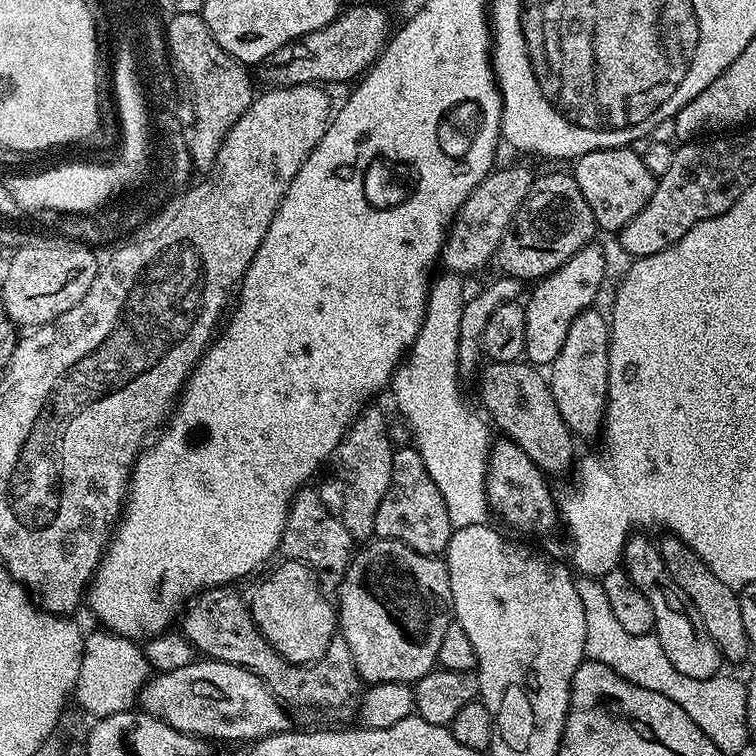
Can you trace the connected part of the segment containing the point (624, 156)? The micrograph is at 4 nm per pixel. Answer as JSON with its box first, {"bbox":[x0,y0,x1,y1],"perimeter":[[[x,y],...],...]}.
{"bbox":[574,147,657,234],"perimeter":[[[635,147],[607,148],[582,154],[574,161],[576,185],[583,207],[592,211],[596,224],[612,234],[619,233],[638,214],[656,189],[657,177],[647,168],[643,155]]]}

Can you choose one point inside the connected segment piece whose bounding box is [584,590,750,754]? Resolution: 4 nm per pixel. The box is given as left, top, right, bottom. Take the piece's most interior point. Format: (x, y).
(717, 709)

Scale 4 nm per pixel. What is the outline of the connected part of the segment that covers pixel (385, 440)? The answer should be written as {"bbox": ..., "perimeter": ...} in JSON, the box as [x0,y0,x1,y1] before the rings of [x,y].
{"bbox":[318,406,394,541],"perimeter":[[[369,406],[357,416],[355,423],[348,429],[348,433],[344,435],[342,442],[330,457],[332,472],[336,477],[329,484],[319,485],[318,491],[324,498],[325,506],[347,526],[348,532],[357,541],[367,541],[376,531],[378,506],[382,498],[386,498],[386,490],[390,490],[393,451],[394,443],[392,444],[391,438],[388,437],[388,424],[384,421],[383,414],[376,409],[376,406]]]}

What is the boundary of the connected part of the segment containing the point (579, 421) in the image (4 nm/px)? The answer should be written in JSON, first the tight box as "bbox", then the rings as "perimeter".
{"bbox":[550,307,610,437],"perimeter":[[[599,307],[587,308],[574,322],[558,358],[550,365],[550,387],[552,397],[558,406],[558,414],[566,426],[577,437],[592,436],[604,426],[604,409],[608,406],[608,342],[610,339],[610,320],[599,312]]]}

